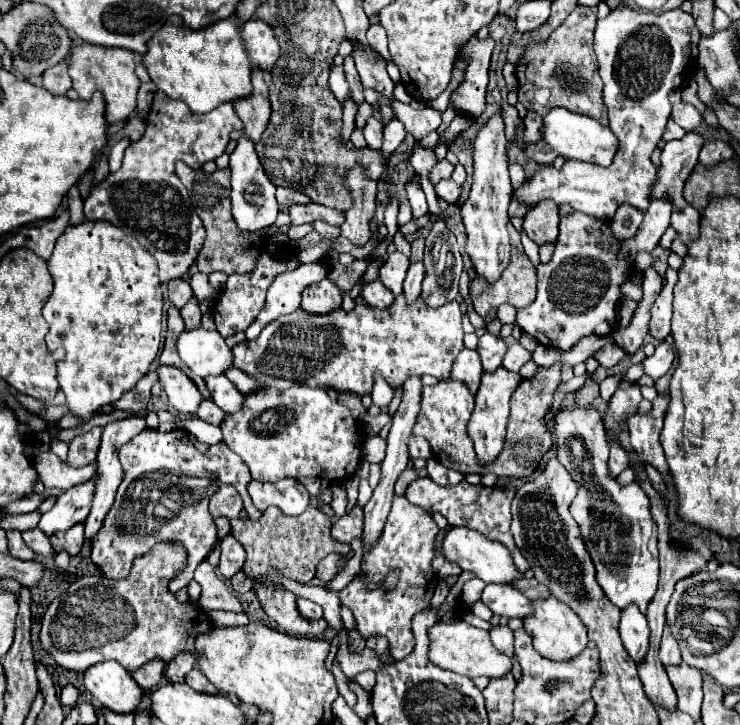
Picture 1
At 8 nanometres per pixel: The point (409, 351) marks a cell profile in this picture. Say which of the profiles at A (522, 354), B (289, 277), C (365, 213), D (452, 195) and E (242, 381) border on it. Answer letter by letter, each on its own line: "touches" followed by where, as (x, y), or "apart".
A: apart
B: touches (272, 321)
C: apart
D: apart
E: touches (251, 376)

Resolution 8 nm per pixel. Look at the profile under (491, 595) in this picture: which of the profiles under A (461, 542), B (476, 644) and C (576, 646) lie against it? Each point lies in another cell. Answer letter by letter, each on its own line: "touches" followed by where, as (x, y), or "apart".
A: touches (498, 583)
B: apart
C: touches (531, 609)

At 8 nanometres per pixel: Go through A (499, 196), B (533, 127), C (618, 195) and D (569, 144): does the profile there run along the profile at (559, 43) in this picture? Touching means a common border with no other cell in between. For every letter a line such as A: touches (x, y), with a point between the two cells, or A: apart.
A: apart
B: touches (536, 112)
C: touches (599, 74)
D: touches (578, 113)

